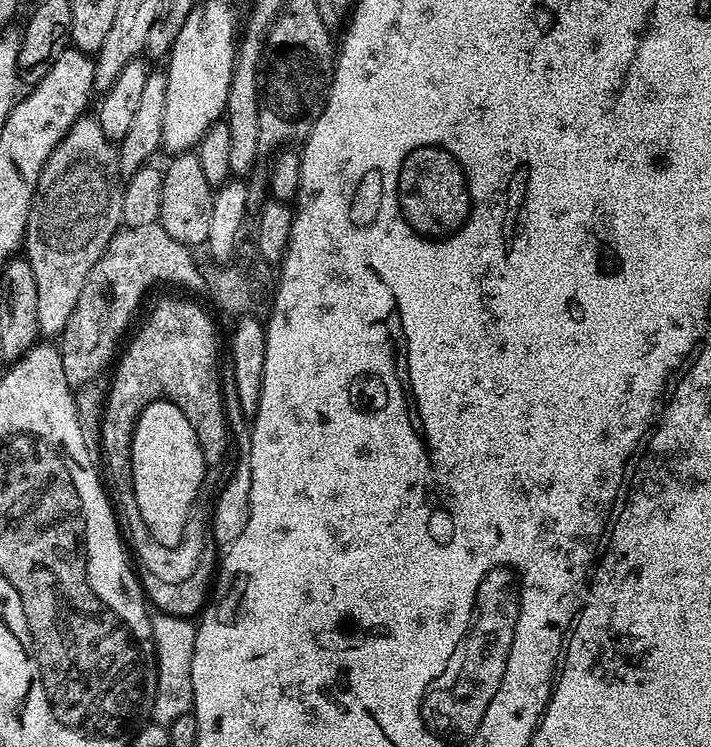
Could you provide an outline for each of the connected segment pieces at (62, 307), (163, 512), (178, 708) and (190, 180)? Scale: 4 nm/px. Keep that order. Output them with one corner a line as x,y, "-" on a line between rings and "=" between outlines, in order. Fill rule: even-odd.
85,114
46,158
27,218
24,250
34,270
43,337
54,338
63,332
90,270
123,223
123,197
117,145
102,134
95,115
=
158,400
142,410
134,426
132,466
134,498
138,502
138,509
142,512
147,529
162,546
178,546
184,537
188,515
195,496
199,493
206,469
204,455
198,446
198,434
194,434
194,426
178,406
168,400
=
152,616
152,640
156,644
156,693
152,699
150,720
153,724
169,725
174,718
192,711
194,686
190,678
190,662
194,658
196,624
183,616
=
182,152
171,157
172,161
168,165
163,165
162,171
162,206
160,207
160,219
158,221
160,228
174,238
174,242
182,242
189,246
204,246
207,242
210,221
213,218
214,190
206,182
206,173
198,163
198,158
192,152

